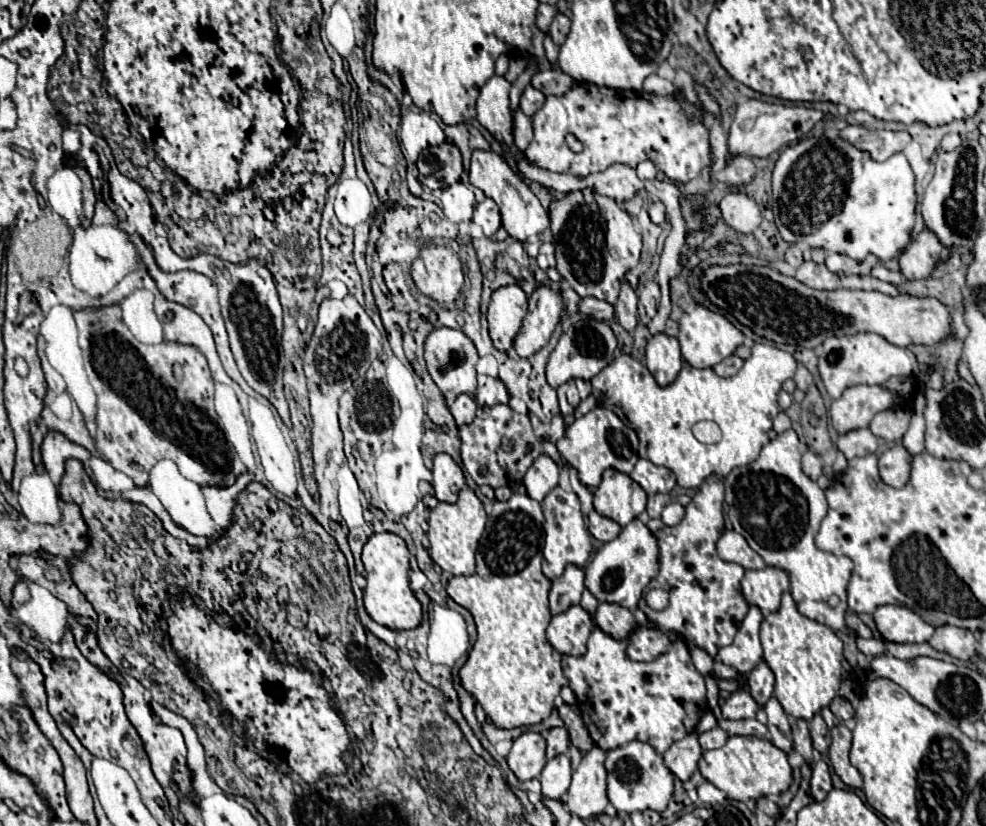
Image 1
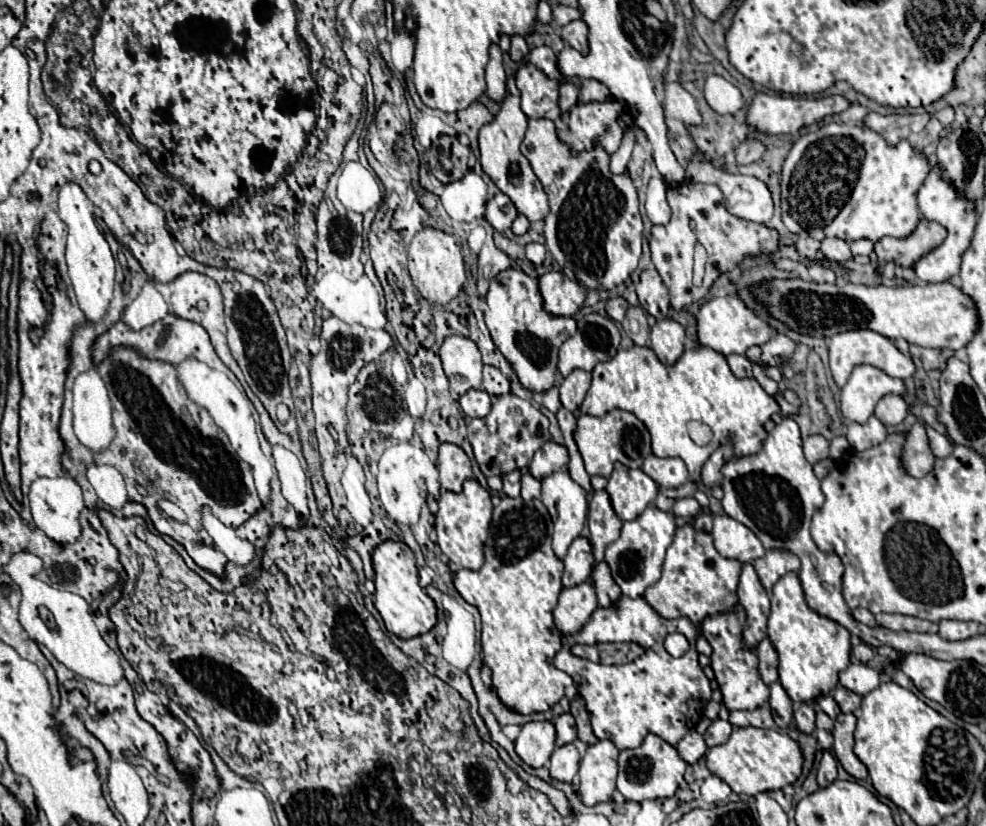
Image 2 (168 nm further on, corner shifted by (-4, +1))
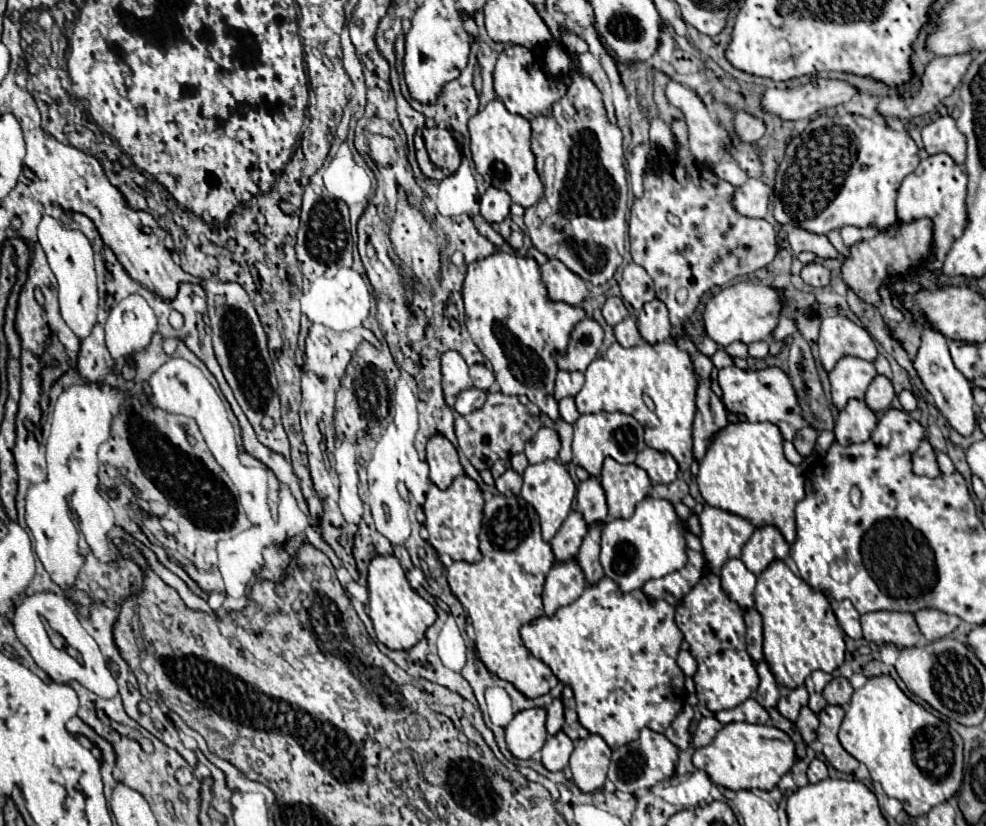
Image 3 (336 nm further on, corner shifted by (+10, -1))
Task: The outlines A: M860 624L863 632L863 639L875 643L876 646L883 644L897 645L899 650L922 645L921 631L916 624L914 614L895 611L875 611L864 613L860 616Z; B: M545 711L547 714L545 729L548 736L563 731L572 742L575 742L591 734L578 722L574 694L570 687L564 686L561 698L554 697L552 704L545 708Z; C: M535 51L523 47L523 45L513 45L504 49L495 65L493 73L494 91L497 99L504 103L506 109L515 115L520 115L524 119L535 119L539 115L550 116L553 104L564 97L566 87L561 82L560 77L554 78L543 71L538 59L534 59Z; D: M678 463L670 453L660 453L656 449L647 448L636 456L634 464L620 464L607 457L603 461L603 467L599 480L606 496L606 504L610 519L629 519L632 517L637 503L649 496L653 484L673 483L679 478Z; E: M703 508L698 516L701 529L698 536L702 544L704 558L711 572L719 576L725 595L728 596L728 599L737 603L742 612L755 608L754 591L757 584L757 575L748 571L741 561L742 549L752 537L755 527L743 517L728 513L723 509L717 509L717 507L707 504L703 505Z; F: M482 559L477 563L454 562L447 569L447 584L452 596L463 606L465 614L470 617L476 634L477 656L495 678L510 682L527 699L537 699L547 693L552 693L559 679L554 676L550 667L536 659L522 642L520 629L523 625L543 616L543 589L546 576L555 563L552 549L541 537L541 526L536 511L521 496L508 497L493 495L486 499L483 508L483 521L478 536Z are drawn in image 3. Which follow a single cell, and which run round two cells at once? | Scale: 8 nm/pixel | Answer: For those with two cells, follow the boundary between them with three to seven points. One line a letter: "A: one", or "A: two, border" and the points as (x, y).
A: one
B: two, border (561, 698), (564, 720), (561, 726), (562, 730)
C: one
D: two, border (634, 464), (639, 466), (653, 483)
E: two, border (740, 558), (729, 559), (719, 570), (719, 574)
F: one

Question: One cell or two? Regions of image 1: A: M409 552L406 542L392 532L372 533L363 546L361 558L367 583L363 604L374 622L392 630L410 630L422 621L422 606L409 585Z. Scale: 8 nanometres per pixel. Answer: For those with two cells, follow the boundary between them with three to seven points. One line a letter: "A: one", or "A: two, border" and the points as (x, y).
A: one

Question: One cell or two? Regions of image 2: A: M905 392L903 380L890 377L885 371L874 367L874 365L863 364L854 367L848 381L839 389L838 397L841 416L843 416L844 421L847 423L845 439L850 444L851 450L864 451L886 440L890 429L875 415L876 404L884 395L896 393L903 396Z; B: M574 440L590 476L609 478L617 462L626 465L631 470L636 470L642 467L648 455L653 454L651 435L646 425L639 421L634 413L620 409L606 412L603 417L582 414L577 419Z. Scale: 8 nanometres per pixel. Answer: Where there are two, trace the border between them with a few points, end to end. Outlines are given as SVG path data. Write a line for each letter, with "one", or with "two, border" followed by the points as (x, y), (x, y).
A: two, border (874, 414), (864, 422), (849, 421), (847, 423)
B: one

